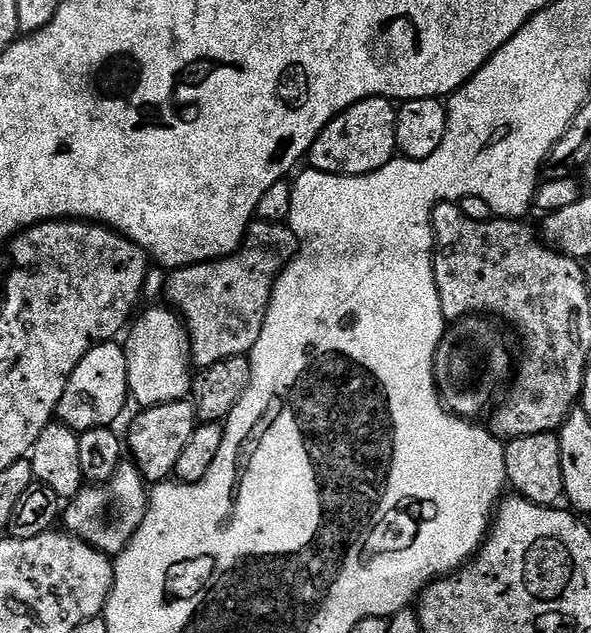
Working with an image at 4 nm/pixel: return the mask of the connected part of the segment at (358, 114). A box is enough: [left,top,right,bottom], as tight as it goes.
[309,99,396,175]

